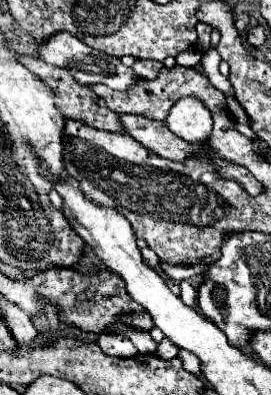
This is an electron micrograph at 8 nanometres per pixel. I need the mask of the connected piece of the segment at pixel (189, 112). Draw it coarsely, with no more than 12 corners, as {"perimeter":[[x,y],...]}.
{"perimeter":[[182,97],[164,121],[186,141],[206,141],[212,113]]}

